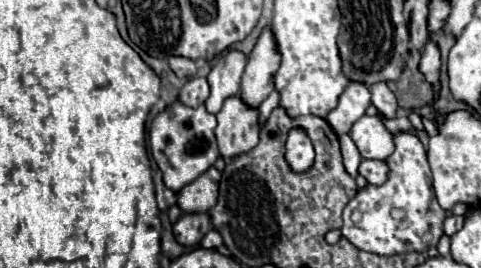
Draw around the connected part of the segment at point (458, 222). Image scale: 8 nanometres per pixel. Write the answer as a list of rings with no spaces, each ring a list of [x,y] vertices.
[[[456,215],[446,217],[446,221],[444,221],[444,235],[452,237],[458,229],[462,229],[462,225],[464,225],[464,217],[456,217]]]

